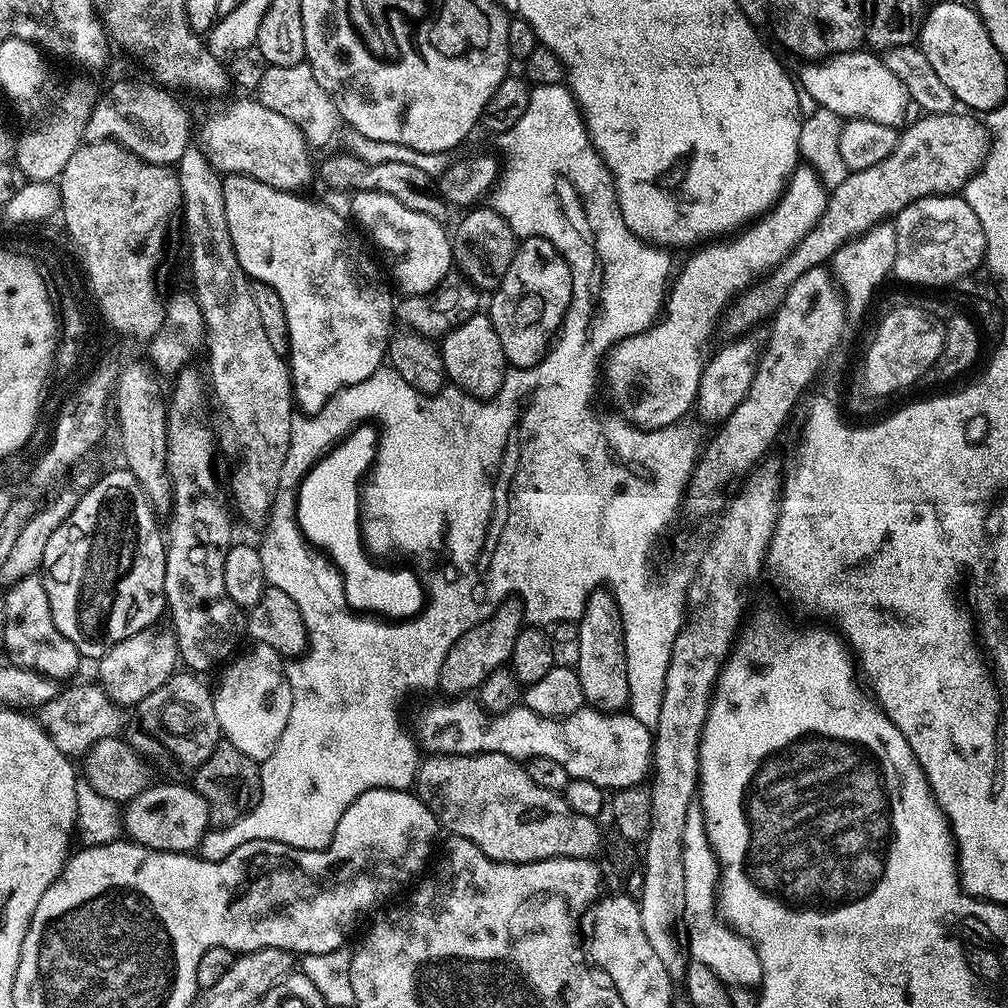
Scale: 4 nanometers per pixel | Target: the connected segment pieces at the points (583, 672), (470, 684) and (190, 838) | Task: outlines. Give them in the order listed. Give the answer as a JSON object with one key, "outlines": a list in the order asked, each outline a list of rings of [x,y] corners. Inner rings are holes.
{"outlines":[[[[597,590],[588,597],[580,615],[576,632],[576,661],[574,667],[578,682],[582,682],[585,705],[605,714],[620,714],[628,708],[630,682],[628,659],[624,645],[624,623],[616,600],[606,590]]],[[[501,607],[500,611],[486,618],[478,626],[466,630],[454,646],[450,646],[450,654],[442,662],[440,671],[439,691],[444,691],[448,698],[464,698],[475,693],[490,674],[505,667],[511,658],[514,650],[515,640],[522,629],[522,612],[519,607]]],[[[158,784],[148,788],[128,801],[122,819],[123,831],[135,843],[153,848],[155,852],[195,853],[210,831],[208,807],[202,794],[198,794],[195,787],[188,785],[187,788],[184,784]]]]}

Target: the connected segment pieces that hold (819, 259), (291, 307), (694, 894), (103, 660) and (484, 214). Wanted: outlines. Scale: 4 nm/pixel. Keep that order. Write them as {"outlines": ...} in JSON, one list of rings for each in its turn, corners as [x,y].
{"outlines":[[[[960,110],[924,114],[919,118],[899,133],[895,150],[882,158],[878,166],[849,172],[837,188],[831,189],[828,209],[819,223],[780,265],[778,276],[784,282],[797,280],[811,268],[827,265],[845,241],[859,236],[883,218],[895,217],[907,204],[927,196],[950,196],[968,185],[968,179],[988,156],[990,134],[985,121]]],[[[231,174],[223,177],[224,197],[226,198],[226,222],[230,225],[230,238],[234,242],[234,254],[238,254],[238,262],[242,262],[242,270],[247,274],[249,281],[257,280],[266,286],[274,286],[278,290],[278,298],[282,298],[282,310],[286,310],[286,326],[288,327],[288,351],[286,359],[292,374],[292,395],[294,404],[301,413],[311,414],[322,410],[326,402],[332,396],[337,396],[341,390],[351,384],[362,382],[374,374],[386,360],[388,342],[394,331],[394,299],[388,293],[386,285],[380,281],[380,272],[368,261],[366,253],[360,249],[360,244],[352,240],[348,233],[348,228],[344,225],[344,220],[332,208],[327,208],[324,204],[319,204],[316,200],[307,200],[296,192],[282,192],[274,186],[266,186],[249,176],[234,176]]],[[[699,806],[690,808],[686,814],[683,839],[683,860],[686,878],[686,906],[682,917],[688,923],[686,952],[692,960],[702,962],[714,970],[714,974],[725,986],[755,989],[762,978],[762,958],[747,936],[733,930],[718,915],[718,877],[720,865],[712,845],[708,841],[708,830],[704,825],[704,810]]],[[[164,622],[144,628],[138,634],[115,644],[106,655],[99,657],[98,664],[98,680],[109,698],[121,706],[135,706],[142,702],[142,698],[154,694],[154,690],[161,688],[177,671],[176,631]]],[[[476,206],[465,211],[456,228],[451,233],[452,258],[455,267],[468,279],[471,284],[481,290],[494,290],[502,282],[506,270],[510,270],[510,262],[514,258],[518,247],[518,238],[514,230],[498,214],[495,207]]]]}

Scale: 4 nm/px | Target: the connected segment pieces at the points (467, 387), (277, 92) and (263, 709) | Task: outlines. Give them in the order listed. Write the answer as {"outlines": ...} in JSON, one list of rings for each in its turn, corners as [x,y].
{"outlines":[[[[487,314],[466,318],[466,322],[444,335],[439,349],[440,356],[444,359],[445,377],[455,387],[481,400],[490,400],[496,396],[504,376],[510,371],[510,365],[502,350],[502,342],[498,338],[498,330],[494,330],[492,317]]],[[[305,62],[294,66],[268,66],[264,68],[262,82],[258,89],[258,99],[282,118],[292,122],[304,135],[304,141],[313,149],[324,148],[336,136],[336,131],[342,128],[340,112],[334,106],[330,94],[322,90],[318,78],[314,78],[314,70]]],[[[255,643],[251,647],[248,653],[235,657],[223,669],[225,672],[219,686],[216,686],[213,700],[225,741],[261,764],[270,758],[285,730],[293,705],[293,692],[288,684],[284,658],[265,644]]]]}

